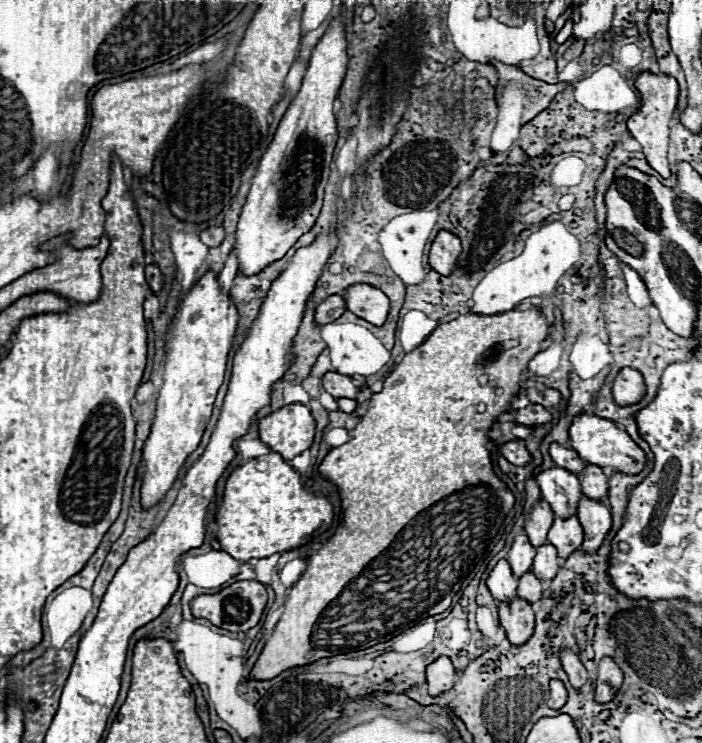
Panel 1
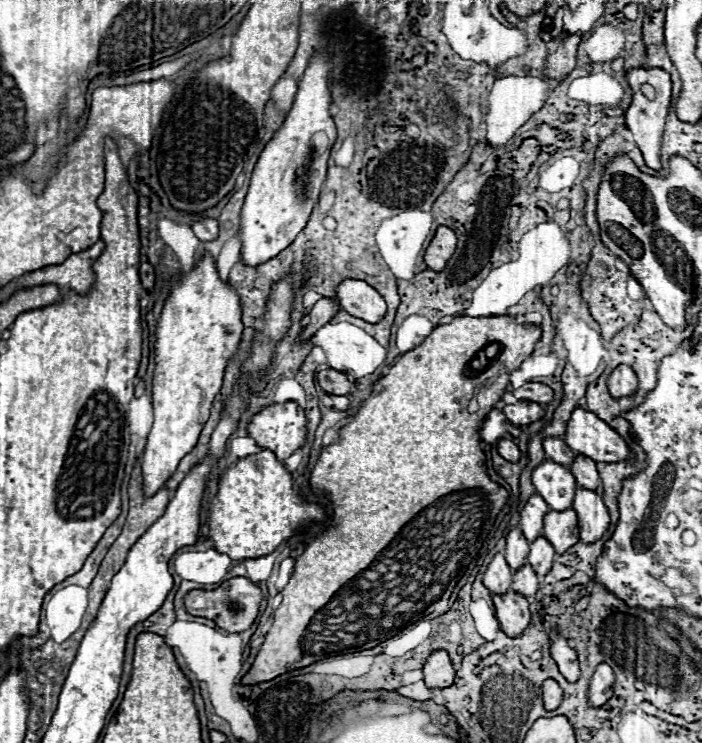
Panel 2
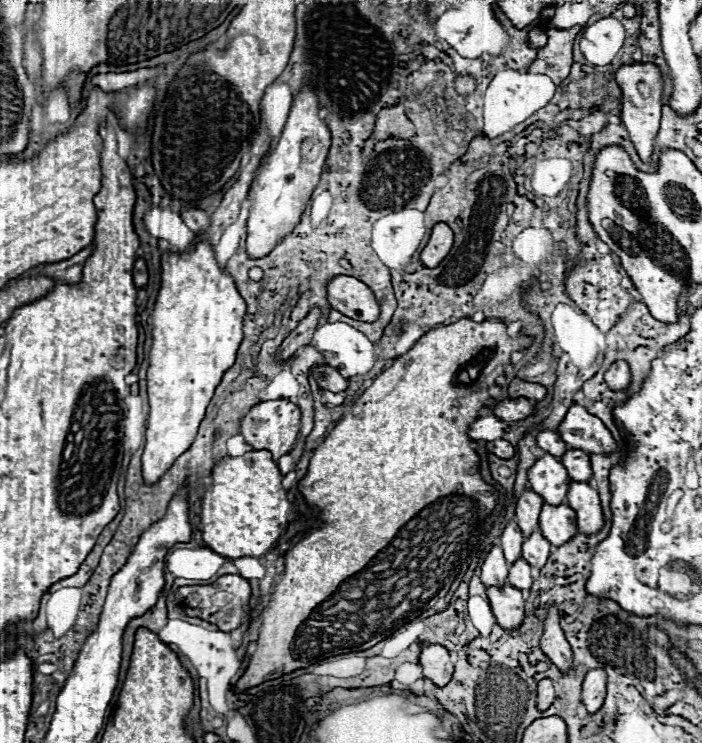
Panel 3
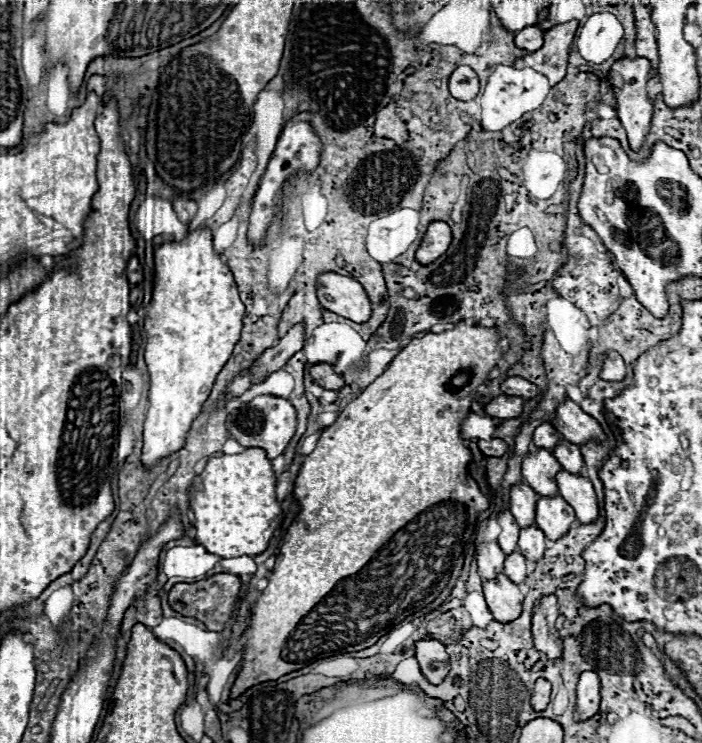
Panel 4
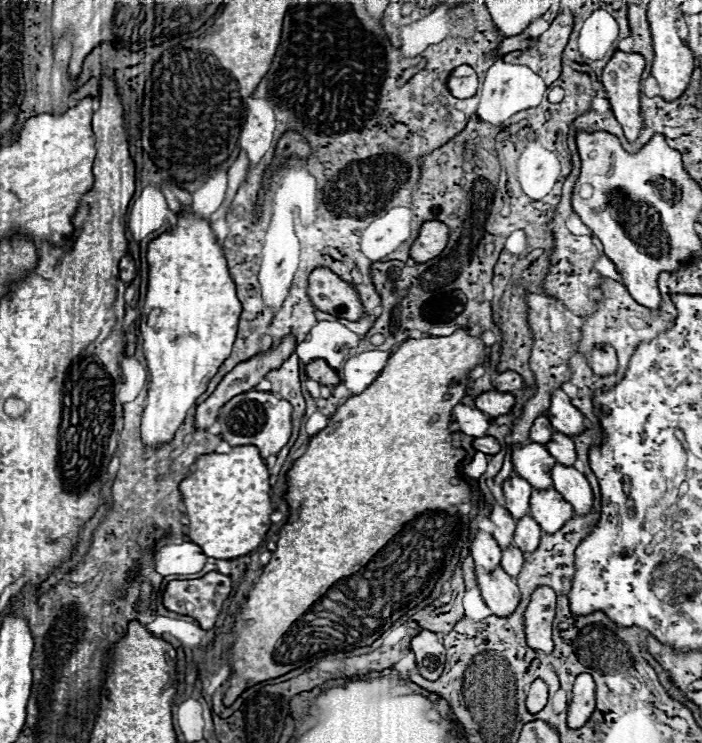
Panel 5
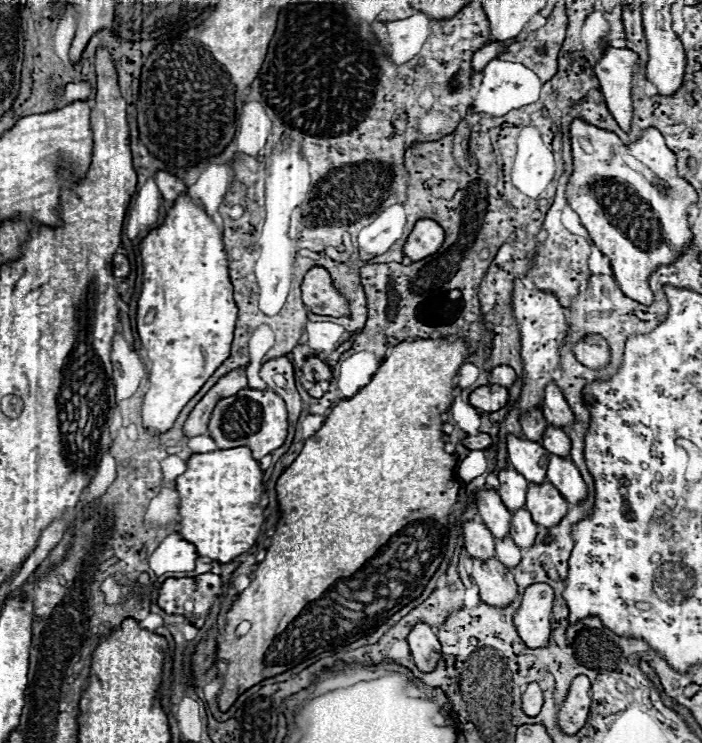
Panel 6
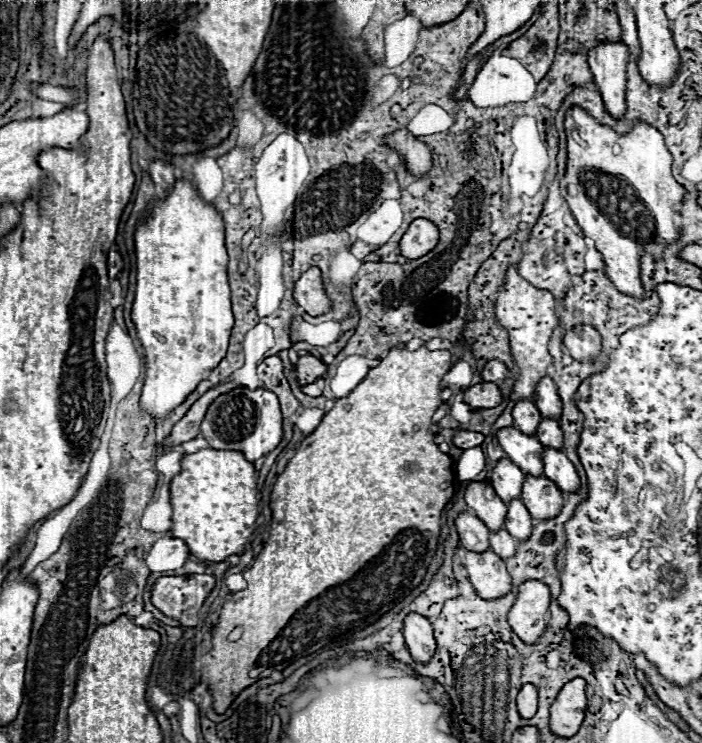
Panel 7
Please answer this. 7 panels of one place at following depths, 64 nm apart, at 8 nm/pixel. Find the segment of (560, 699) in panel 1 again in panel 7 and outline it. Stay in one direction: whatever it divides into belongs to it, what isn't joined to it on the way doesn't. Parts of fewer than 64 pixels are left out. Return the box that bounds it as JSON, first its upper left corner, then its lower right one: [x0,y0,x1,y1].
[516,684,538,718]

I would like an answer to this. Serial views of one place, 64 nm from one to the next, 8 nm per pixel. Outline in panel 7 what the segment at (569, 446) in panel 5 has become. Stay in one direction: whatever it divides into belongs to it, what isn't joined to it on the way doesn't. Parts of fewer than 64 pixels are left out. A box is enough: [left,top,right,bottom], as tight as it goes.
[536,418,562,450]

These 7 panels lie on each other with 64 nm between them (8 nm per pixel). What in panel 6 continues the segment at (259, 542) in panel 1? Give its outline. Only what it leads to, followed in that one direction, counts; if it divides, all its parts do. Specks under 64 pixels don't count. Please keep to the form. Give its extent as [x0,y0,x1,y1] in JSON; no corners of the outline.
[176,448,264,562]

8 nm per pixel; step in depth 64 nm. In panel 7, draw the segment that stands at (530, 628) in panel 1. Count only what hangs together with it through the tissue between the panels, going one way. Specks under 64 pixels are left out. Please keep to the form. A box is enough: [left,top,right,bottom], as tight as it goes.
[466,550,510,598]

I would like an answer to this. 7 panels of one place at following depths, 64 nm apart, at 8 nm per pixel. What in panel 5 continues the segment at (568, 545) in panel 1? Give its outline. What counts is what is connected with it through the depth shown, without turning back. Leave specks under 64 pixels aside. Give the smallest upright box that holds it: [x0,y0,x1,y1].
[530,488,572,534]

